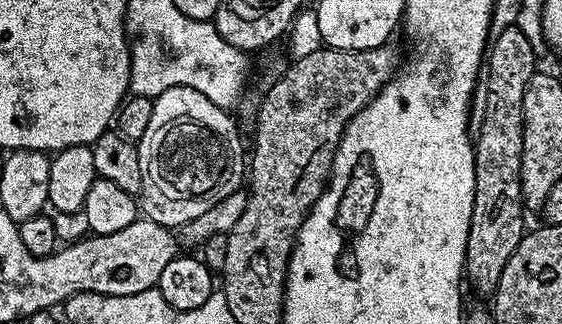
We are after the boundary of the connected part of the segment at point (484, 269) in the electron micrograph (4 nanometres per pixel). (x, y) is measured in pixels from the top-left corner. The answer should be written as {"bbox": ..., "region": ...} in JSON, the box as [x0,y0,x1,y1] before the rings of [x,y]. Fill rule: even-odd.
{"bbox":[465,26,537,298],"region":[[[512,26],[502,28],[501,31],[494,33],[493,39],[489,44],[489,51],[485,56],[485,70],[487,66],[487,96],[482,97],[483,116],[477,121],[479,133],[475,132],[473,136],[473,147],[475,149],[475,197],[473,198],[473,214],[471,215],[471,225],[469,226],[469,238],[467,239],[467,262],[465,265],[465,280],[468,285],[472,284],[481,295],[487,298],[494,297],[497,290],[497,282],[501,282],[501,270],[505,270],[505,262],[509,262],[509,258],[513,258],[513,250],[517,250],[517,246],[521,242],[521,238],[525,234],[523,228],[523,216],[525,217],[525,205],[523,195],[521,194],[521,142],[523,141],[523,95],[525,94],[525,86],[529,82],[529,78],[537,70],[537,53],[533,46],[530,45],[529,39],[522,33],[519,27]]]}

